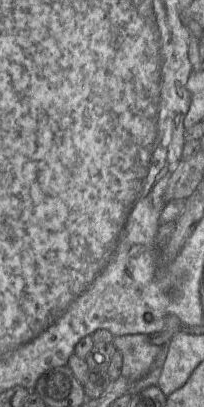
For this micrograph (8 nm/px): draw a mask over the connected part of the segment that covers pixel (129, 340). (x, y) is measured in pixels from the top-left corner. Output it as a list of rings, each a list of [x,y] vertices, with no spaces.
[[[147,334],[116,336],[112,343],[123,357],[122,376],[132,383],[144,378],[163,354],[163,347],[153,344]]]

